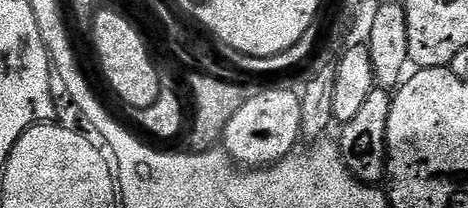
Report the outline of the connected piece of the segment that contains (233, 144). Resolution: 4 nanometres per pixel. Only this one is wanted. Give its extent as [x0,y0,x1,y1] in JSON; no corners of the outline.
[221,88,301,170]

